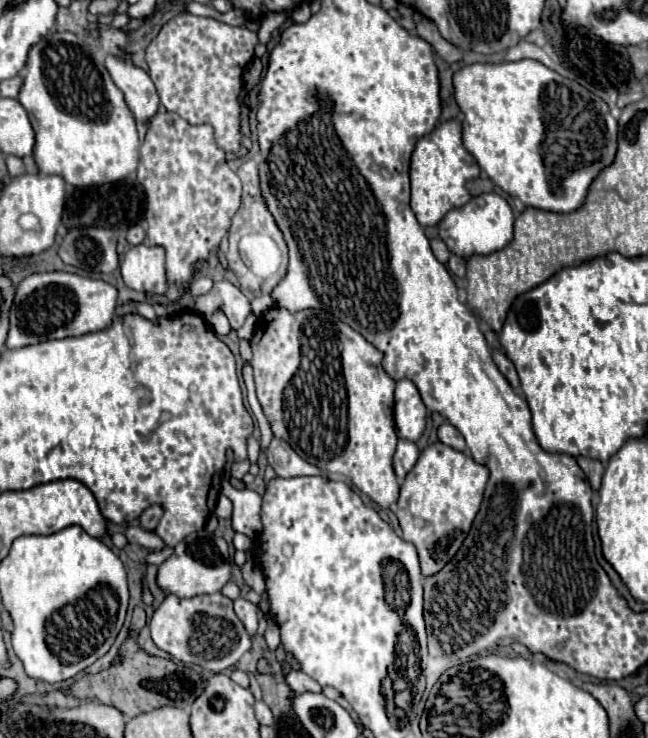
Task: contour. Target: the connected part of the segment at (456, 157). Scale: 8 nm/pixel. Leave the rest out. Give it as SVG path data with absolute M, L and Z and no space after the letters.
M445 121L415 145L411 157L411 209L423 227L437 225L447 211L471 199L469 183L479 177L481 169L475 157L463 147L461 129L461 121Z

